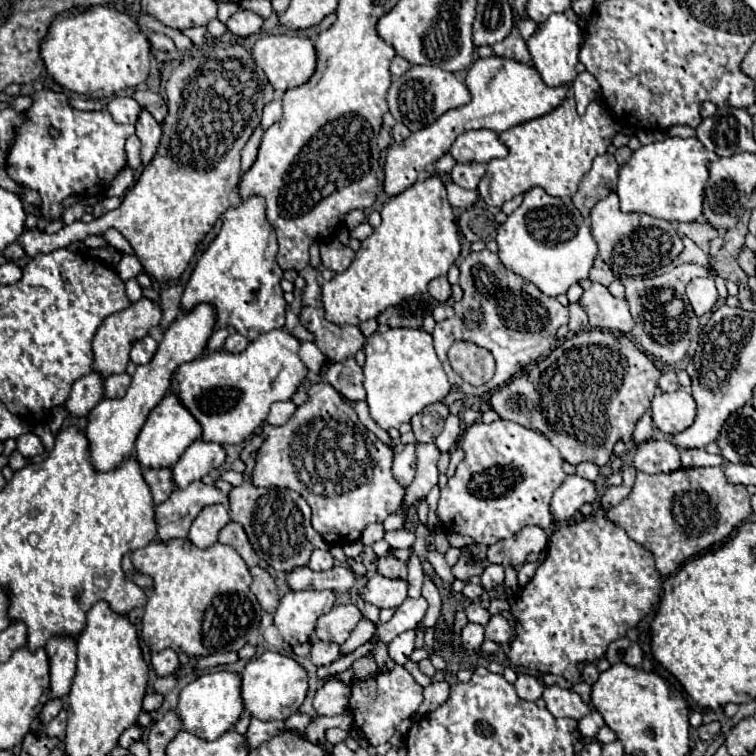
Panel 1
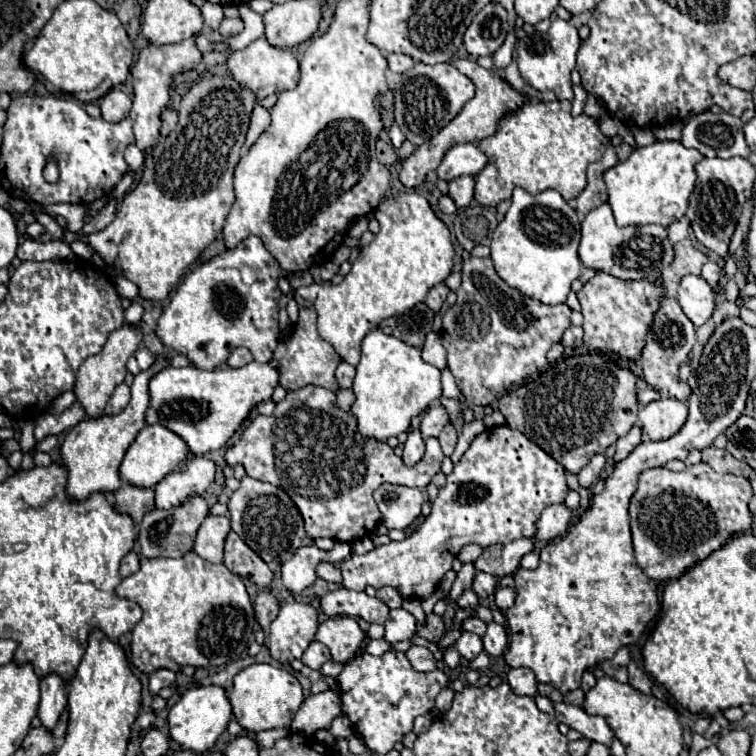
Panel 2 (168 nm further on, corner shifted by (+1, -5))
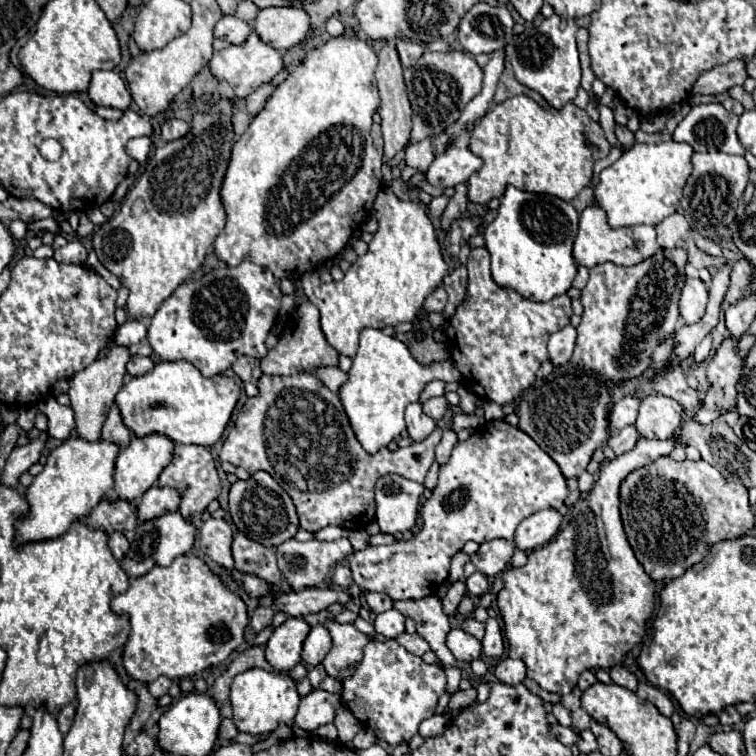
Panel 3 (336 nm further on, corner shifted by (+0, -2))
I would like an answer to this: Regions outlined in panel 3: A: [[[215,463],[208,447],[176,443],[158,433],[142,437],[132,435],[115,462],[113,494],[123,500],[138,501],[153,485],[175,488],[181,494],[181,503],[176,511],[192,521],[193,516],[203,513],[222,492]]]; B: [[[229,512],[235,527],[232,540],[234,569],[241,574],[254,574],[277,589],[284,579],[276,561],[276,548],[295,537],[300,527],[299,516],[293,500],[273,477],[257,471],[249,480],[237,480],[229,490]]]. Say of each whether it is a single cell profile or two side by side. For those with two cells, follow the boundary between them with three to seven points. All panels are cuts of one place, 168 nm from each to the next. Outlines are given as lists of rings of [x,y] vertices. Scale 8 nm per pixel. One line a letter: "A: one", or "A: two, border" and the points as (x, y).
A: two, border (175, 442), (171, 450), (170, 461), (158, 475), (156, 484)
B: two, border (235, 530), (237, 529), (250, 539), (275, 549)

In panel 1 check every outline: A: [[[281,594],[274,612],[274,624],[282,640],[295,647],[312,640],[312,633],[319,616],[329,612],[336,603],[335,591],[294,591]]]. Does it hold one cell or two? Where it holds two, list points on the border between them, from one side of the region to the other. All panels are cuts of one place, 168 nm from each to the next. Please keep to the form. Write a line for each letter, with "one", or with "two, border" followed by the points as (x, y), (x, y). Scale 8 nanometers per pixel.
A: one

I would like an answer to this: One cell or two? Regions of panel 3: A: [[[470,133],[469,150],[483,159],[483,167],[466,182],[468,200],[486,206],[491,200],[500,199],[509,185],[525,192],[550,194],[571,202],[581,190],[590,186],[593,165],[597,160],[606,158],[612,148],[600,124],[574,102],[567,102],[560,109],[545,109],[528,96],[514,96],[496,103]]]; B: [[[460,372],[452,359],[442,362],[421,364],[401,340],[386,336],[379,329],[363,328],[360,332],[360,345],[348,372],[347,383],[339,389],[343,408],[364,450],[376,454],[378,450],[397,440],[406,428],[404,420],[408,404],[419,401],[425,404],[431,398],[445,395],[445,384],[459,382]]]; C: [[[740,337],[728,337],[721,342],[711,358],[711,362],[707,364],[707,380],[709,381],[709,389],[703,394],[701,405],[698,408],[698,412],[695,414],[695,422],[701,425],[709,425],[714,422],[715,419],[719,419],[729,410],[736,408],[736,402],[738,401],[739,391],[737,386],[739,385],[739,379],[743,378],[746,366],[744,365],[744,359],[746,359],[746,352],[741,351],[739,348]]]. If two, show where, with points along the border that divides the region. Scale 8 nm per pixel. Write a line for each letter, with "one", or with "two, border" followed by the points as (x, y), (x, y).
A: one
B: two, border (445, 383), (441, 379), (433, 379), (418, 395), (419, 400)
C: one

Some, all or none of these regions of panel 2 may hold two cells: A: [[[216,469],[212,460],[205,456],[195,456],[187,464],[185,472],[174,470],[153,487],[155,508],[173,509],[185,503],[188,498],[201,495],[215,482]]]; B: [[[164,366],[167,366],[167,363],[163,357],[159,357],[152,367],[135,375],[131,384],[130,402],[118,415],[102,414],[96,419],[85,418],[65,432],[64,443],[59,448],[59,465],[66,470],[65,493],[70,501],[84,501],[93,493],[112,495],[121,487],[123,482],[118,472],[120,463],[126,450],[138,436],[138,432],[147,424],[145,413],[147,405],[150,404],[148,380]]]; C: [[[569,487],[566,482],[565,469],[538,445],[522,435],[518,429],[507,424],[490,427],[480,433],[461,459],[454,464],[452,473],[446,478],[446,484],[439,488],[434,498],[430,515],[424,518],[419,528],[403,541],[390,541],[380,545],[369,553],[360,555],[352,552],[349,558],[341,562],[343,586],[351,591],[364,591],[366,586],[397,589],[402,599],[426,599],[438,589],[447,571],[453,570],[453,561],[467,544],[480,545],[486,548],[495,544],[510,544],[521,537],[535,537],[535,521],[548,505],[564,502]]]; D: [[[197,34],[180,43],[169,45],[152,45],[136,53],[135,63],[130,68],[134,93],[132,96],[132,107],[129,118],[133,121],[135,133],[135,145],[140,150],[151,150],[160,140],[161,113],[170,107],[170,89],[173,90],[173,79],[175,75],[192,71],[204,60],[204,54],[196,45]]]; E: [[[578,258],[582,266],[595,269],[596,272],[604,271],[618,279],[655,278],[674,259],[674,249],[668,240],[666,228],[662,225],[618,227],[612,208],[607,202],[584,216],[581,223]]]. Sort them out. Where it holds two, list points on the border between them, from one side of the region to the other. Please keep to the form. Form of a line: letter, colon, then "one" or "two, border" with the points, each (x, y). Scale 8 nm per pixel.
A: one
B: one
C: one
D: one
E: one

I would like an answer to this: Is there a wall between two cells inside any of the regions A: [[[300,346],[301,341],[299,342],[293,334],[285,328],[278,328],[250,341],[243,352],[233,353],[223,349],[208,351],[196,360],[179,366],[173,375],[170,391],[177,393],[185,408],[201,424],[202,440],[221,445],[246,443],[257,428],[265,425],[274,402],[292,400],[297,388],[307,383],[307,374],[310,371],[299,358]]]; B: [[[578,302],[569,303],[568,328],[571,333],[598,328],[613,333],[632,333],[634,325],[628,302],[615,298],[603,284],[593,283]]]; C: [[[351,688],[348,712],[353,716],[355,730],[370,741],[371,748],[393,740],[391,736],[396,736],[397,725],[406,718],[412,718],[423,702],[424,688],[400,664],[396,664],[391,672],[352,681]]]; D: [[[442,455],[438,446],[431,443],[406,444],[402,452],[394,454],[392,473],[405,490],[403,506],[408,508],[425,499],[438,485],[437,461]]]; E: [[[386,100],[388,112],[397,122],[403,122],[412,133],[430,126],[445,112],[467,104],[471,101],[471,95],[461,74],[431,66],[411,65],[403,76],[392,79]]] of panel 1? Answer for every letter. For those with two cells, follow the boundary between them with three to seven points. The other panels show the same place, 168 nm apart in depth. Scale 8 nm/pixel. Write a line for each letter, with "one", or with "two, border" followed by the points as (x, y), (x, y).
A: one
B: two, border (578, 303), (586, 311), (588, 324), (591, 327)
C: one
D: two, border (416, 444), (414, 477), (405, 490)
E: one

